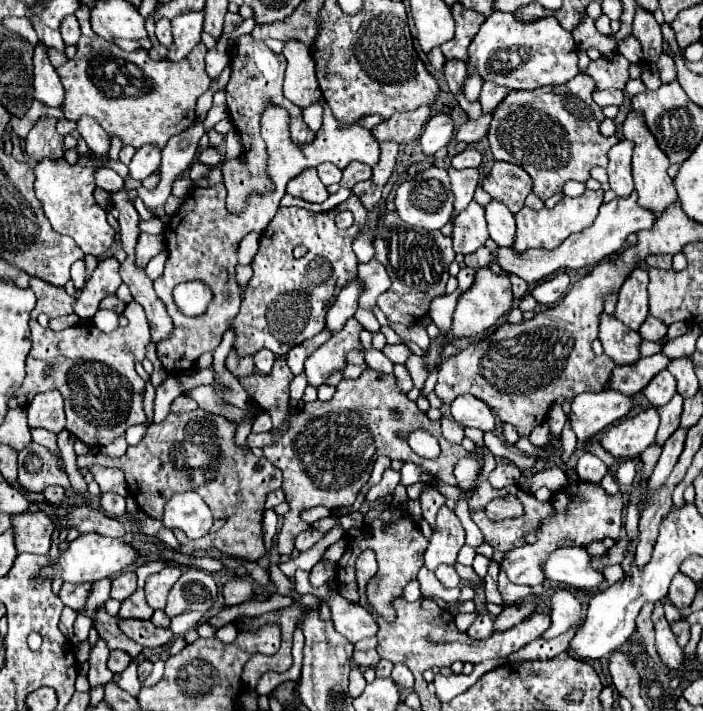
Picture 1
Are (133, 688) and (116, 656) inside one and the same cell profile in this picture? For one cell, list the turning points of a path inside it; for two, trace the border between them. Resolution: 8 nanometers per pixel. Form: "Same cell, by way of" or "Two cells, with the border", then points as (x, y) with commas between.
Two cells, with the border (116, 678), (120, 676), (120, 674), (123, 673), (125, 669), (127, 669), (127, 667), (132, 663), (132, 660)

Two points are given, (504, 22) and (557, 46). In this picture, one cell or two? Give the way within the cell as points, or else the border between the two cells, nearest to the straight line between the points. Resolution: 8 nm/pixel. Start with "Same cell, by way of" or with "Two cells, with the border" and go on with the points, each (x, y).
Same cell, by way of (507, 38)

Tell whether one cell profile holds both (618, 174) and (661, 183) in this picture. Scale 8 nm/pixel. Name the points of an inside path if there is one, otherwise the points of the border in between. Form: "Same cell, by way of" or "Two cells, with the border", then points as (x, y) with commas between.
Two cells, with the border (623, 137), (625, 139), (628, 139), (630, 142), (634, 143), (634, 151), (632, 156), (632, 176), (634, 179), (634, 190)

